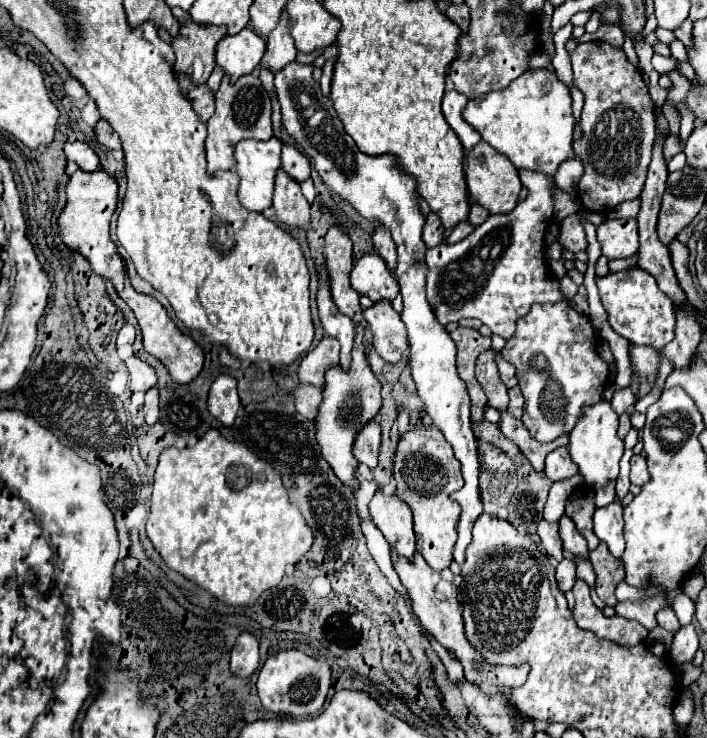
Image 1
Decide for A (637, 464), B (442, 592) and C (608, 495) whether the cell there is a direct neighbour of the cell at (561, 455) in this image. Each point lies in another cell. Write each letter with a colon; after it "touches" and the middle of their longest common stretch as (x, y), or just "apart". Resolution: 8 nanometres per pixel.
A: apart
B: apart
C: apart

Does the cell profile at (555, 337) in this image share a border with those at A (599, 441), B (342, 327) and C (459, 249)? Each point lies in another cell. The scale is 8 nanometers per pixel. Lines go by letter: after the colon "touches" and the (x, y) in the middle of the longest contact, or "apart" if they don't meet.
A: touches (582, 413)
B: apart
C: touches (551, 303)

